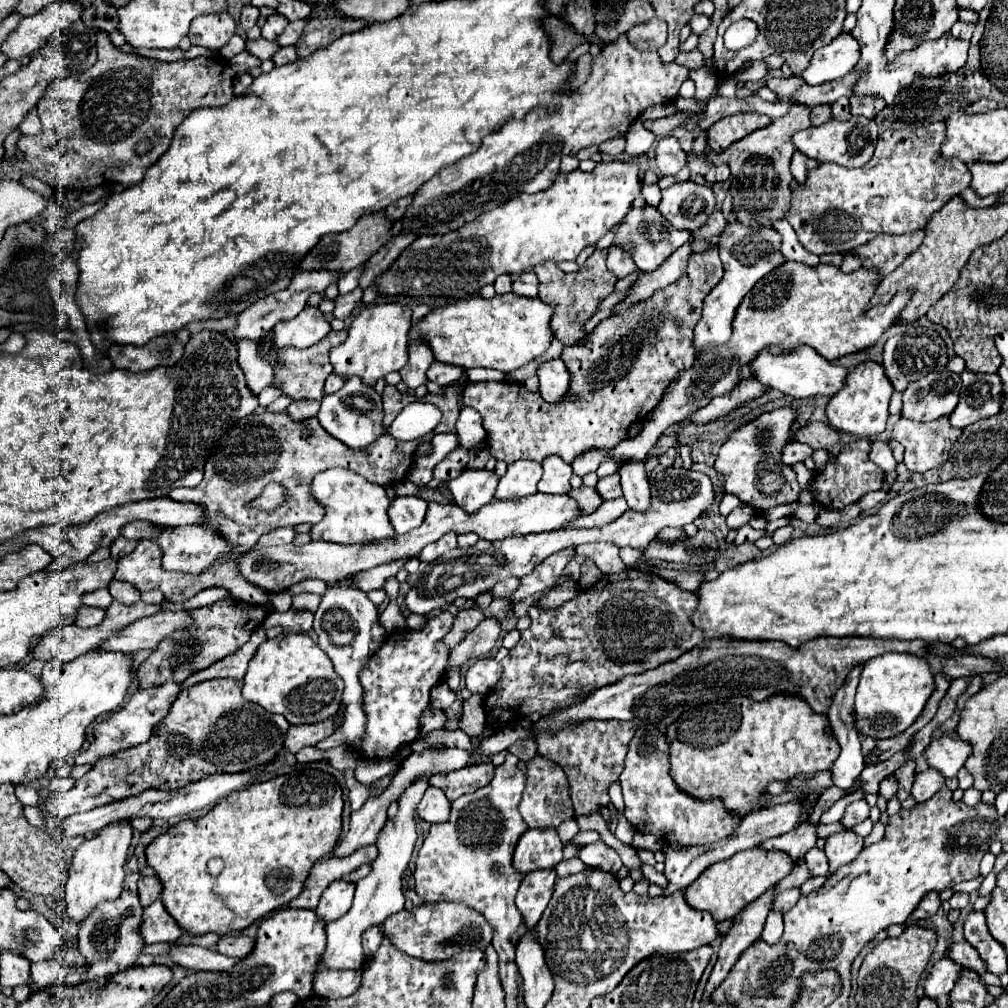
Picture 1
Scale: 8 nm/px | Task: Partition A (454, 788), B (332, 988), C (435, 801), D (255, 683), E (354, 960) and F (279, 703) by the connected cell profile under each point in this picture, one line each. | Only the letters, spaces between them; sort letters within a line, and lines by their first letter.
A
B
C
D F
E

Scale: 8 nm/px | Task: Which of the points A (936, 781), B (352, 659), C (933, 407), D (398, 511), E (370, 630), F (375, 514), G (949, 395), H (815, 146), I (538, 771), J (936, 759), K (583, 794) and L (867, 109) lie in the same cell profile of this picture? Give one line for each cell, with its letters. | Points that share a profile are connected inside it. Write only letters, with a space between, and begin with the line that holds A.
A
B E
C G
D
F
H
I
J
K
L

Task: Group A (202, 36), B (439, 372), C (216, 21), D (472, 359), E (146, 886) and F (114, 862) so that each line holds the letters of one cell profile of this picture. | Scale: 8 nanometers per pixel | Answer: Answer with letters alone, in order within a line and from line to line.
A C
B
D
E
F

